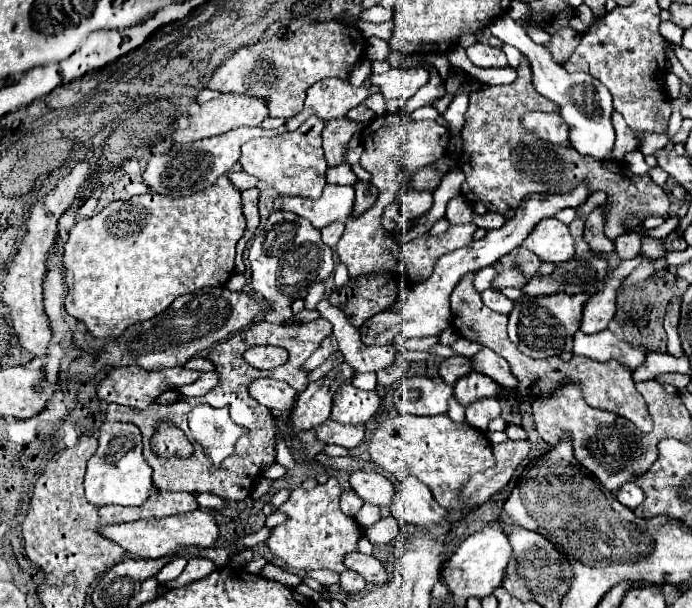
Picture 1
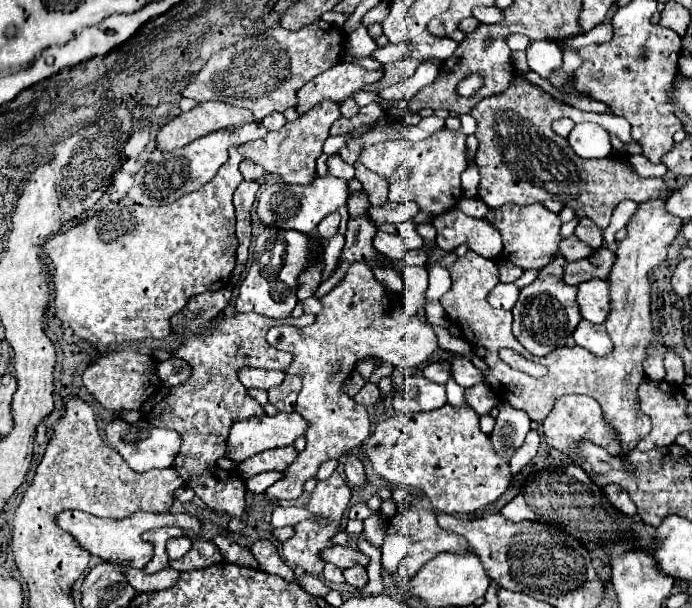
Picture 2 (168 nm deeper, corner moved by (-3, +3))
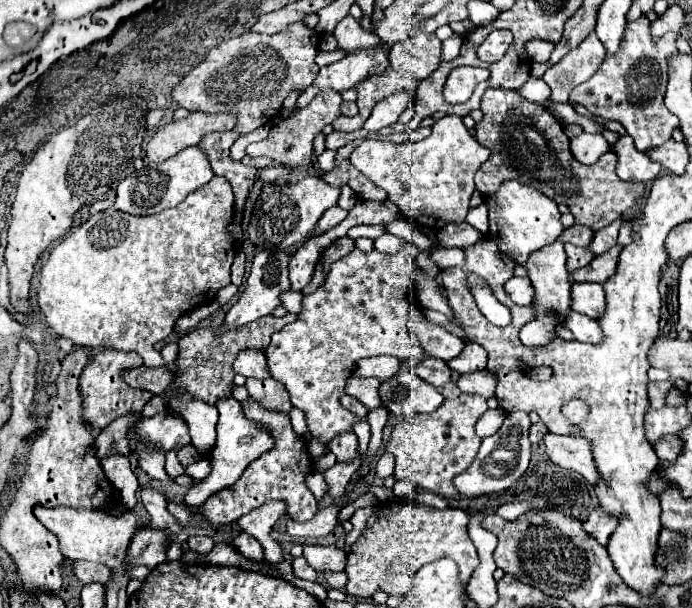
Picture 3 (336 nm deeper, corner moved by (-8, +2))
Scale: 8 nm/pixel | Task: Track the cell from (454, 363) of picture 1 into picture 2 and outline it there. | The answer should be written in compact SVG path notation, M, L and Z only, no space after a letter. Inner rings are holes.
M446 360L446 362L434 362L434 364L428 364L424 368L424 376L432 382L438 382L438 384L446 384L452 376L452 364Z

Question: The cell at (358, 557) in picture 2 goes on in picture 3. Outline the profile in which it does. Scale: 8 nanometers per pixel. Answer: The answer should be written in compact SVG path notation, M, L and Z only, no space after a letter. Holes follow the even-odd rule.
M305 545L303 557L315 571L343 571L345 569L345 551L335 545Z

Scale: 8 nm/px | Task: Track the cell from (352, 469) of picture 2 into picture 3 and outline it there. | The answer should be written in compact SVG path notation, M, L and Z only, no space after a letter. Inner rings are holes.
M353 431L339 433L329 443L329 451L337 457L337 461L341 461L341 459L353 459L353 455L357 455L357 447L359 447L357 445L357 435Z

